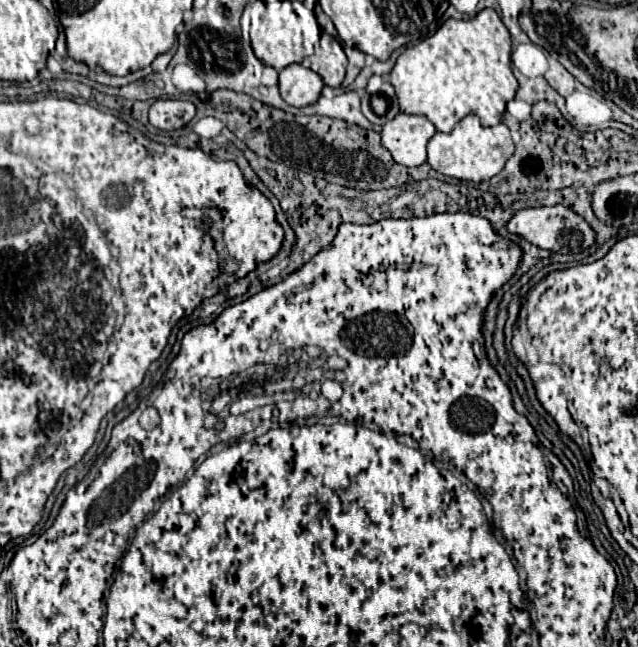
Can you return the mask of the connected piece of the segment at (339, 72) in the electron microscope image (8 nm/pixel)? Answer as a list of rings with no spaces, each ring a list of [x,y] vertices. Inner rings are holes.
[[[327,32],[321,34],[321,50],[315,58],[311,58],[311,68],[323,78],[323,82],[331,88],[341,86],[347,68],[347,56],[341,44],[329,36]]]

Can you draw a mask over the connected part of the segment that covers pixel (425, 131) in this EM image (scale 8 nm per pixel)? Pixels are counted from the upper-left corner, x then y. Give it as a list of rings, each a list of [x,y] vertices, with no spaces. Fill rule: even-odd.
[[[399,112],[383,130],[383,146],[401,166],[415,168],[427,162],[427,142],[435,136],[435,126],[425,116],[411,116]]]

